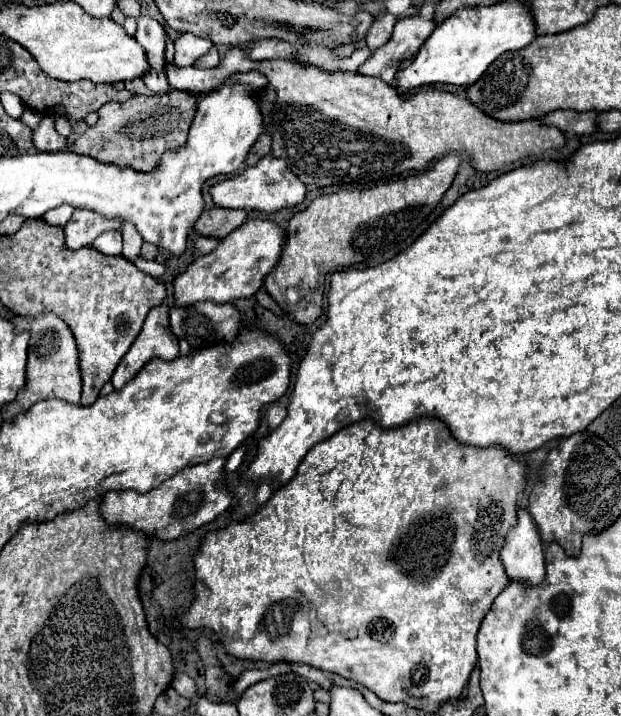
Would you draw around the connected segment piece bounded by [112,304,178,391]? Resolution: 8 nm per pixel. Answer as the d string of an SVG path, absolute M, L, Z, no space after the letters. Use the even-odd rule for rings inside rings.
M162 304L150 310L142 333L132 343L130 351L122 357L116 373L112 375L112 385L120 391L128 381L132 381L138 371L152 359L174 361L178 357L178 339L170 333L169 308Z

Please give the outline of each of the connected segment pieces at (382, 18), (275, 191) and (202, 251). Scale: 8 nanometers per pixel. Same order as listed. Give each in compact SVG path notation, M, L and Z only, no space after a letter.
M390 13L378 15L374 25L372 25L372 29L370 29L370 33L368 33L368 37L366 37L366 47L370 51L376 51L376 47L384 45L390 39L390 35L392 35L392 27L394 25L396 25L396 17L394 15L390 15Z
M272 155L262 157L254 167L248 167L240 175L226 179L210 189L212 201L218 207L226 209L260 209L262 213L274 213L280 209L292 209L304 201L306 187L304 183L290 171L282 171L282 159L276 159Z
M200 235L200 237L196 237L196 241L194 241L194 253L200 257L200 255L206 255L206 253L210 253L214 247L218 245L218 239L216 237L204 237L204 235Z

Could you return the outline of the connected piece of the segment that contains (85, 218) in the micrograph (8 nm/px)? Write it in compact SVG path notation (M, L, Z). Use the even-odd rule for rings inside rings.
M76 209L72 213L72 219L68 221L68 225L64 227L66 231L66 245L68 249L82 249L82 247L90 247L94 243L94 239L110 229L118 229L120 221L108 221L102 217L96 217L90 211L84 209Z

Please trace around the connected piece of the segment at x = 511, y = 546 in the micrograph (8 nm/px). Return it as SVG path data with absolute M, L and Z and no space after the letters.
M516 507L518 523L506 533L500 557L510 579L520 579L530 585L542 583L544 569L544 543L538 527L524 507Z

